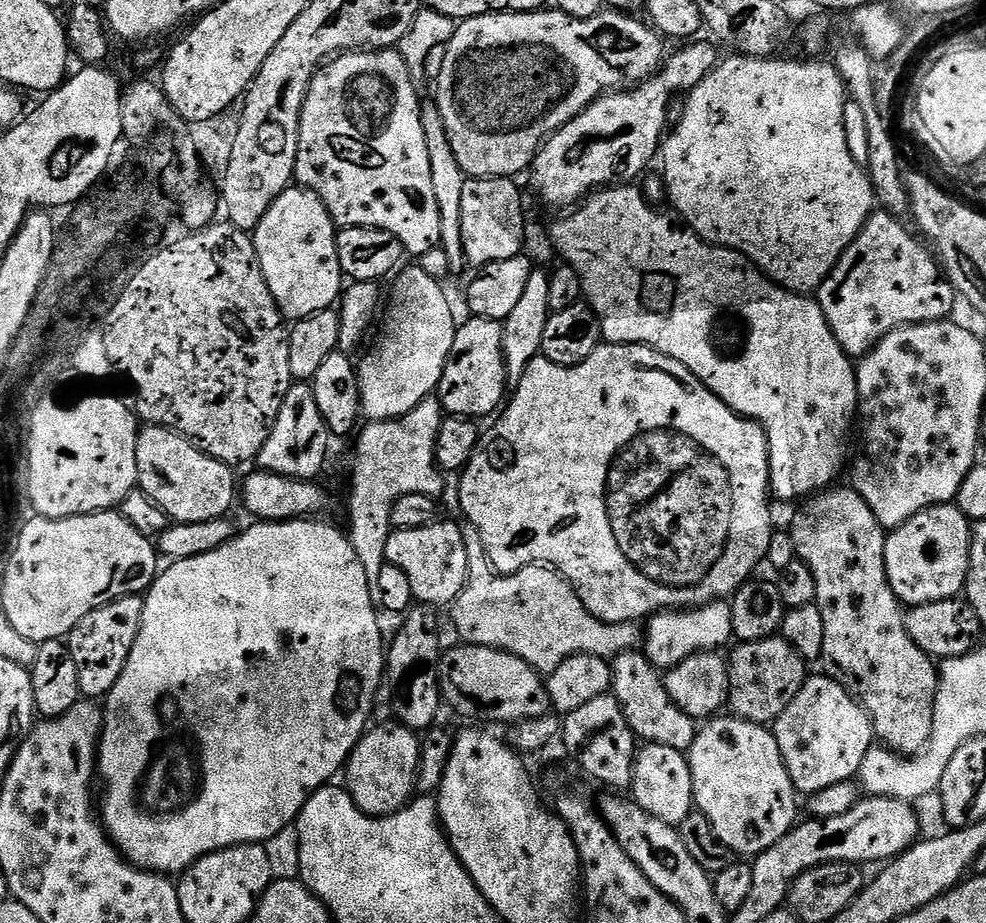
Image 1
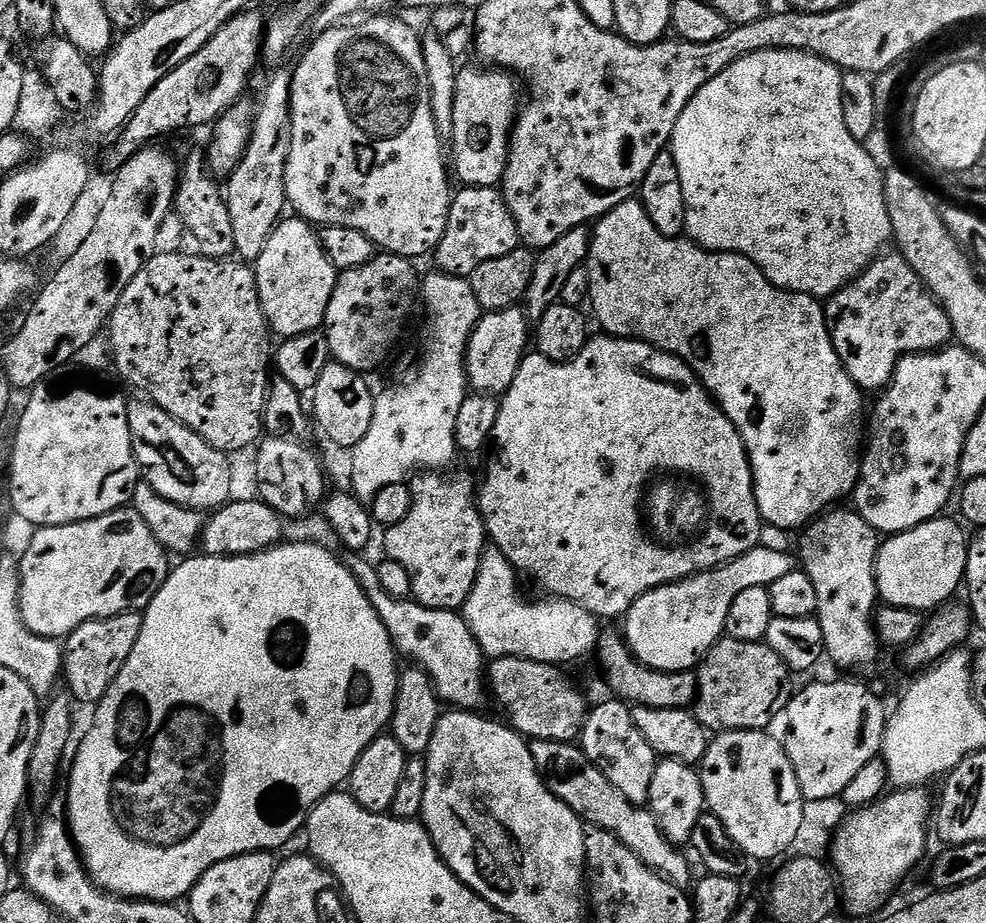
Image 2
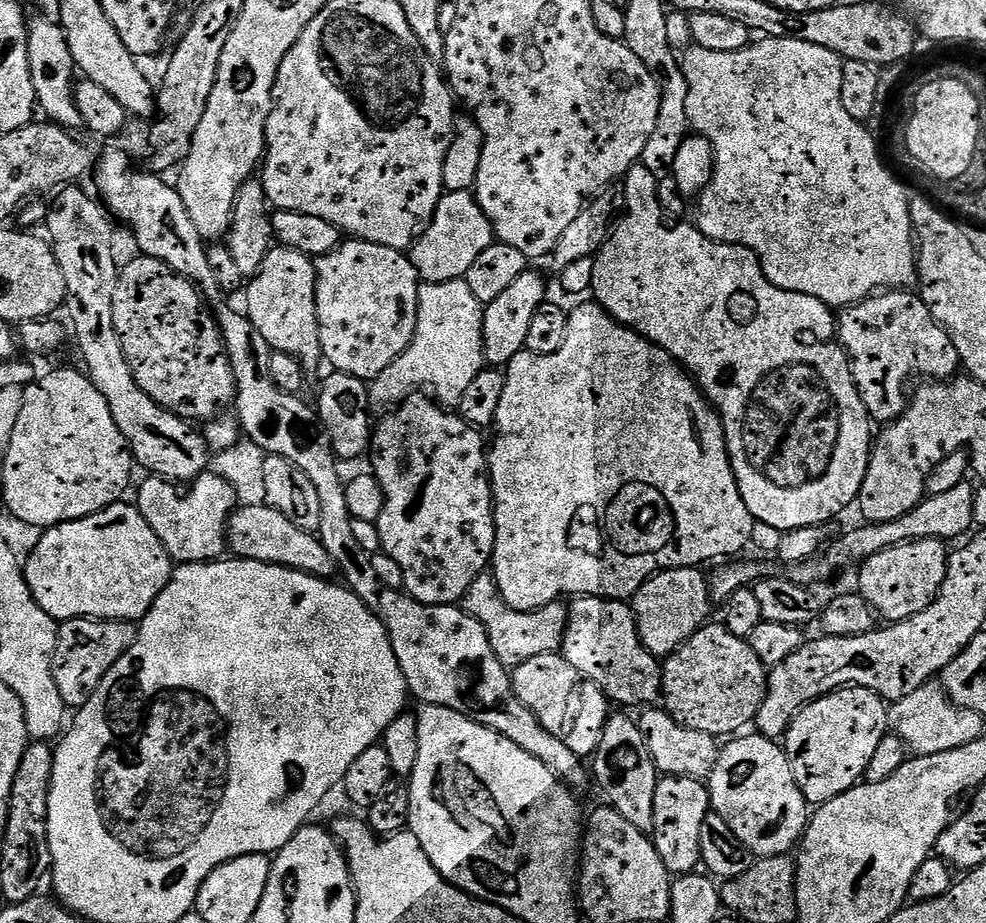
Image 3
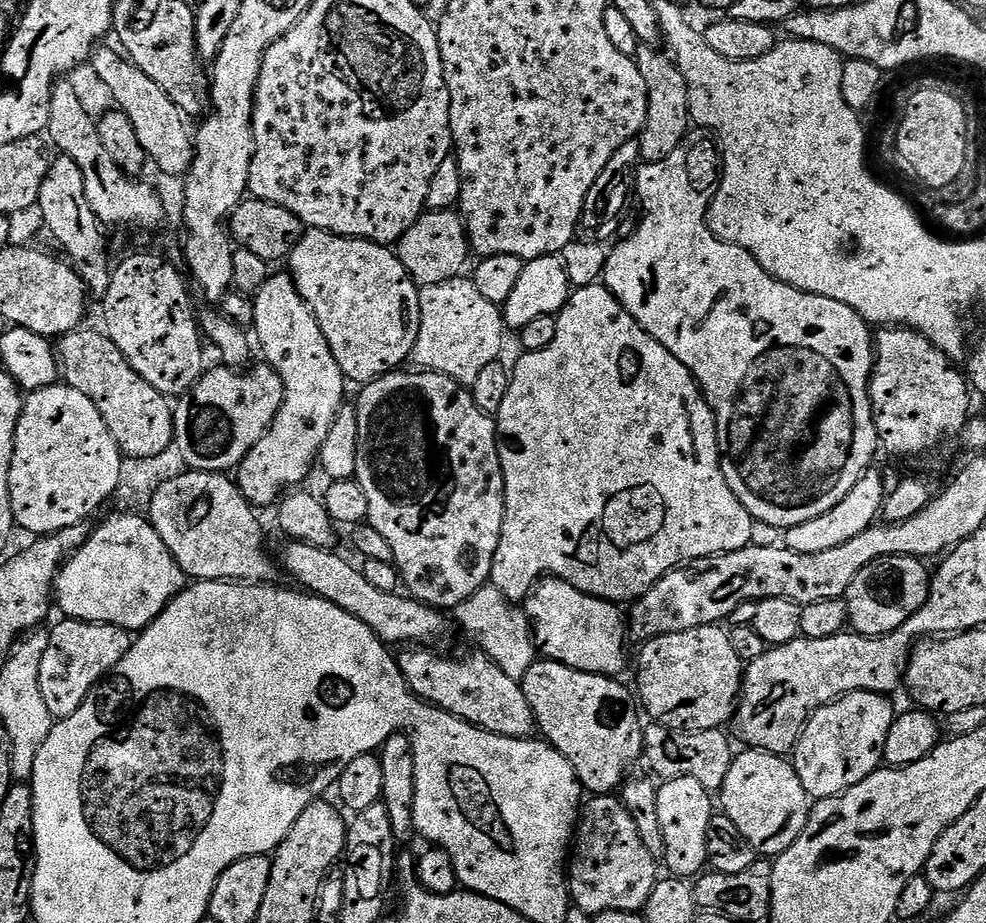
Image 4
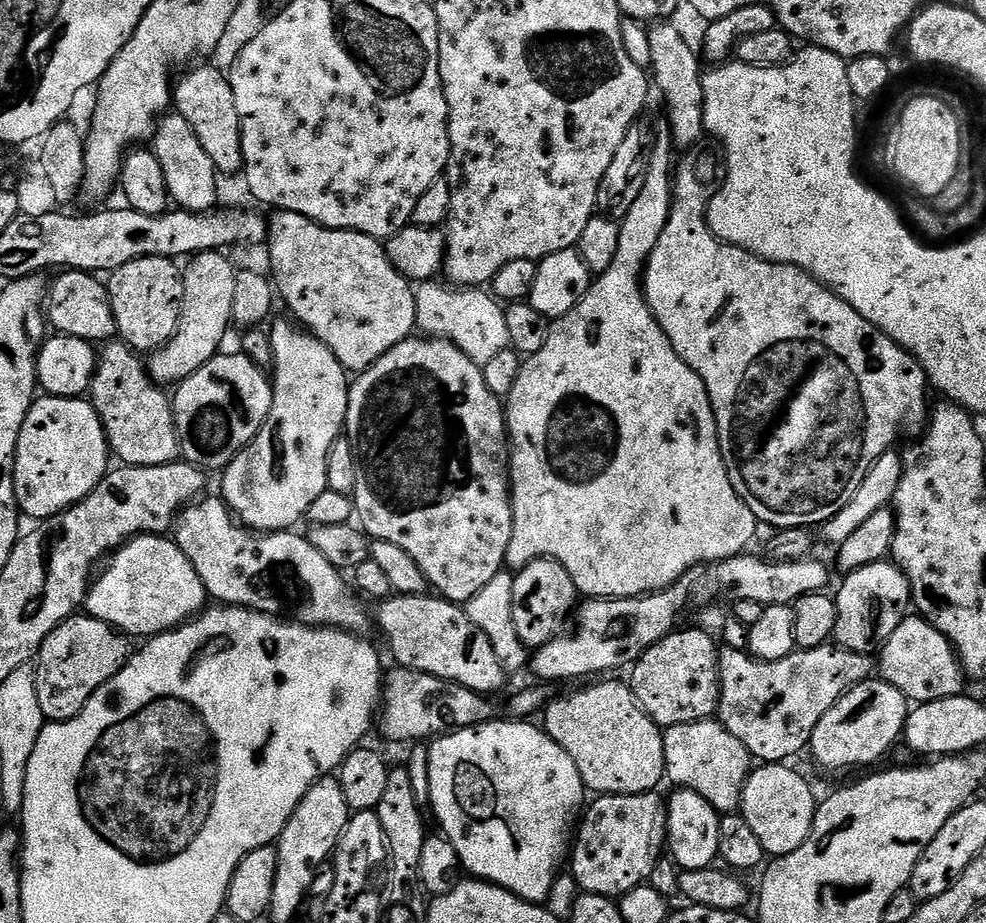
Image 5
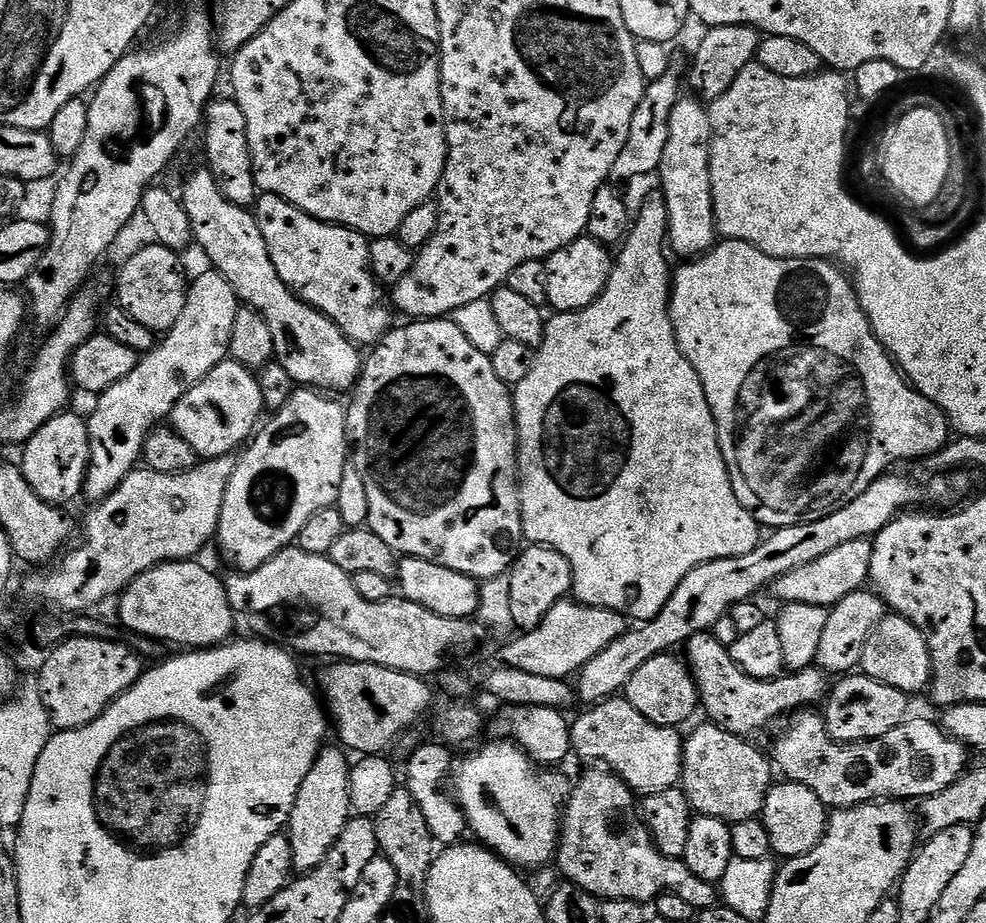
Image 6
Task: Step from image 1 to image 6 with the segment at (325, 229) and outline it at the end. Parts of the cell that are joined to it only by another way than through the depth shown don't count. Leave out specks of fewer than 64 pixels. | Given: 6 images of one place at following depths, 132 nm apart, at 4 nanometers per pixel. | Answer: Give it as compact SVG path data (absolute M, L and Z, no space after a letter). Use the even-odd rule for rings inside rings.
M297 387L292 397L271 413L272 421L268 425L265 423L239 453L230 486L226 486L218 533L218 544L220 540L220 548L233 569L252 572L261 568L267 560L274 558L274 554L295 545L302 526L310 522L315 512L335 505L350 449L345 405L331 398L336 399L320 390Z

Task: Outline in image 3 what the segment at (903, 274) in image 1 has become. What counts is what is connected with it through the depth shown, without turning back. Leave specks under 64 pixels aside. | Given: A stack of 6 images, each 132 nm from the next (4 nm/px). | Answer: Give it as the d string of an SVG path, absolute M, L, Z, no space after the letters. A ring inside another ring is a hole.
M885 290L843 309L838 316L838 340L847 351L854 382L868 415L880 426L887 426L904 415L910 400L908 379L911 376L952 378L962 368L958 350L954 350L954 342L950 342L950 334L946 334L943 326L930 314L921 296L912 290Z

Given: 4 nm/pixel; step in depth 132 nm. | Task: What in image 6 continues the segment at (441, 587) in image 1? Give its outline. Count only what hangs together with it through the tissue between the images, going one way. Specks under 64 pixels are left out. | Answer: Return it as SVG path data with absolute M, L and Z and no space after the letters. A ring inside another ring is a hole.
M450 318L413 319L404 323L408 324L401 328L393 327L369 351L372 352L369 356L367 353L360 379L356 381L355 389L351 393L352 405L349 403L346 408L350 464L358 470L362 483L366 485L366 498L370 501L367 527L401 557L413 556L426 562L441 564L450 570L458 570L458 574L472 576L478 582L505 575L516 563L525 543L520 513L520 473L513 389L504 384L502 378L498 378L492 357L478 350L478 346L473 346L466 339L466 334L462 334L462 330L458 330L458 326Z

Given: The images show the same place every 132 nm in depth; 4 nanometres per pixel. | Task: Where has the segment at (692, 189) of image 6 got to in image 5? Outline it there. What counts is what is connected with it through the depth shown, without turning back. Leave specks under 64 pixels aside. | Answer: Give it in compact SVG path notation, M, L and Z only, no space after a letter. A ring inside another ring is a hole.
M656 22L648 28L652 66L651 79L664 91L664 104L668 107L667 127L672 134L673 145L688 150L705 135L704 127L704 78L701 57L692 49L692 44L672 25L672 22Z

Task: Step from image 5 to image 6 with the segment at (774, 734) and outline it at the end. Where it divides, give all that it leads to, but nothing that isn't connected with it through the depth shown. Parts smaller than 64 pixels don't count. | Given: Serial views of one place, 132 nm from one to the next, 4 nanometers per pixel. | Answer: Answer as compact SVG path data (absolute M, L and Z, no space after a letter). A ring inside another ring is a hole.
M711 631L694 634L686 642L687 648L686 663L696 679L700 703L703 711L708 711L707 719L735 736L755 737L755 732L770 727L779 716L784 718L797 710L819 705L830 688L825 673L815 666L803 668L801 672L788 672L773 680L750 678L750 674L746 674L738 662L734 662L729 648L722 646Z

